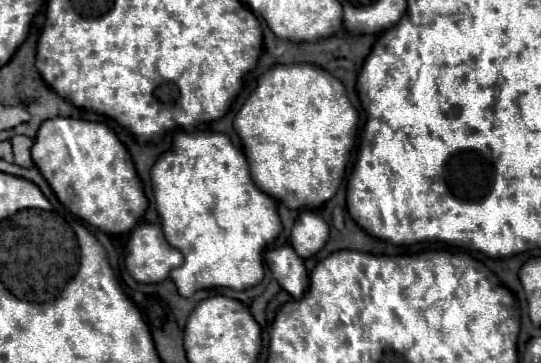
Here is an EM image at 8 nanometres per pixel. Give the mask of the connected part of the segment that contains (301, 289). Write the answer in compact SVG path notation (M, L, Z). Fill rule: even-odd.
M289 245L267 251L265 263L267 263L269 271L273 273L273 277L277 279L277 283L293 299L301 299L305 295L305 291L309 287L307 269L303 265L303 259L299 259L299 255L295 255L295 251L291 251Z

